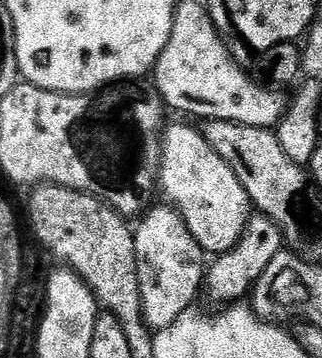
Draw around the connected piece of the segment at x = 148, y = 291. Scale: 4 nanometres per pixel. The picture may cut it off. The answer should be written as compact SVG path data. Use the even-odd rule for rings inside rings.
M151 206L141 216L142 224L134 231L142 317L146 326L155 332L172 325L181 314L195 306L194 298L203 290L208 266L207 252L188 233L181 217L172 207L161 206Z

